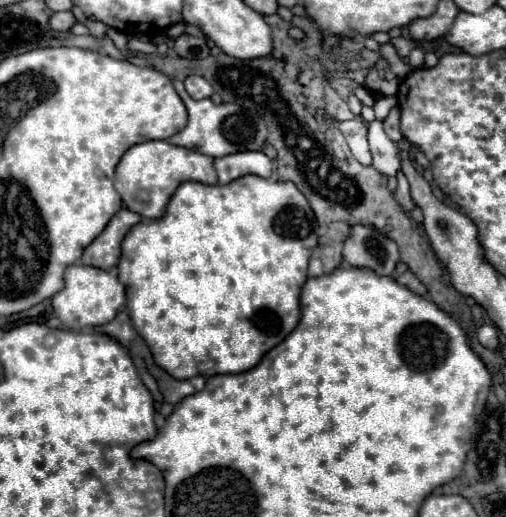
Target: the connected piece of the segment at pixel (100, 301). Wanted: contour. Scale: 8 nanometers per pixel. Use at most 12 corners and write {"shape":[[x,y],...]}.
{"shape":[[73,264],[51,296],[69,330],[107,324],[125,304],[111,272]]}

